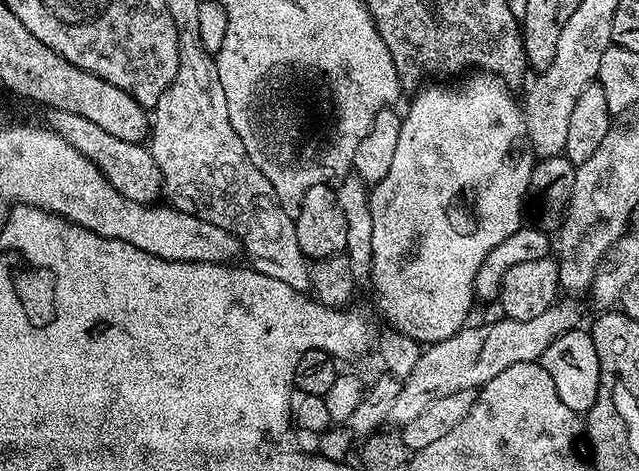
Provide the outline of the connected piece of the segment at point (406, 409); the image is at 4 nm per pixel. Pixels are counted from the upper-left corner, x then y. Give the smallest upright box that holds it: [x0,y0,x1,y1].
[386,301,580,427]

